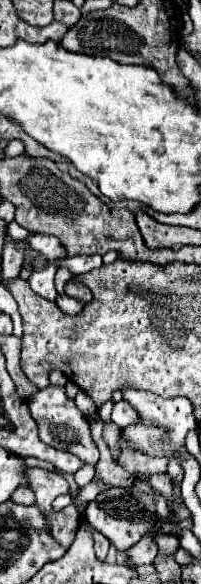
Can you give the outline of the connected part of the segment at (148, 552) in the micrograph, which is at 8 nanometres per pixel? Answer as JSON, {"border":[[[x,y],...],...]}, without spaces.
{"border":[[[154,520],[148,528],[148,532],[140,538],[138,544],[134,544],[130,550],[128,550],[128,566],[136,568],[136,566],[142,566],[142,564],[152,564],[154,558],[156,558],[156,552],[158,552],[158,546],[154,544],[152,540],[152,532],[154,532],[154,526],[158,524],[158,520]]]}

